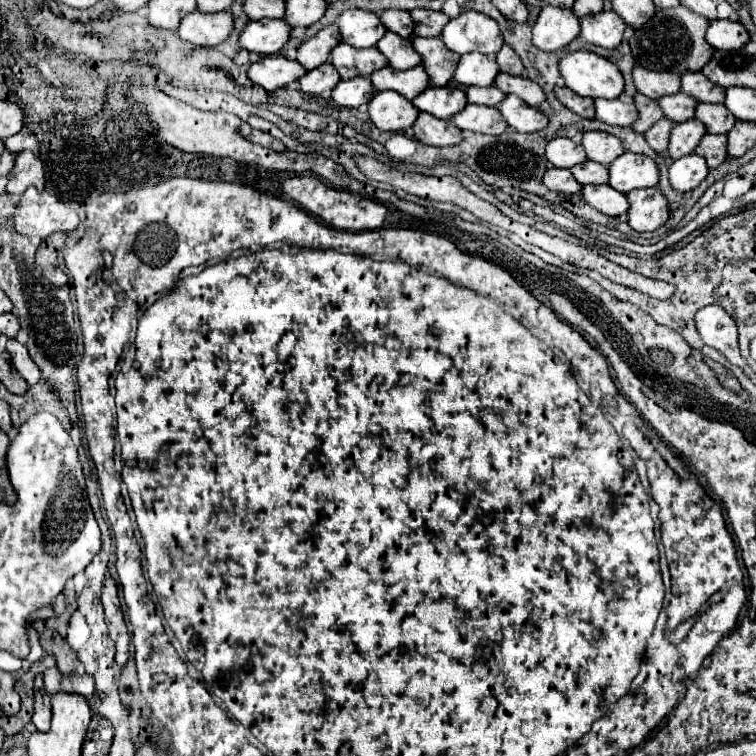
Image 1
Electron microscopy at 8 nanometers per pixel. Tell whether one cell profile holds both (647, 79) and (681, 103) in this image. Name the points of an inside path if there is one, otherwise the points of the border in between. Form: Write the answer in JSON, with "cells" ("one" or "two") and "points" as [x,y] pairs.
{"cells":"two","points":[[657,101],[659,100],[659,98],[662,98],[663,96],[677,94],[677,92],[680,91]]}

